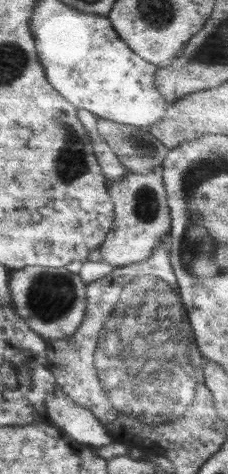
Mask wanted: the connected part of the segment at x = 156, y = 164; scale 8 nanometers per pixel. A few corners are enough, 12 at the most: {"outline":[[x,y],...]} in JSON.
{"outline":[[97,118],[130,173],[159,170],[169,148],[135,126]]}

